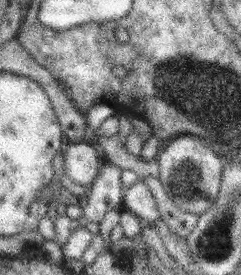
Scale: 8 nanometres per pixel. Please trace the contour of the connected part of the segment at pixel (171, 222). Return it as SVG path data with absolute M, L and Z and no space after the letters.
M142 177L139 180L148 186L152 198L156 202L160 218L168 225L170 232L182 239L186 239L196 227L199 216L180 211L168 197L168 194L164 191L163 184L160 183L158 178Z

